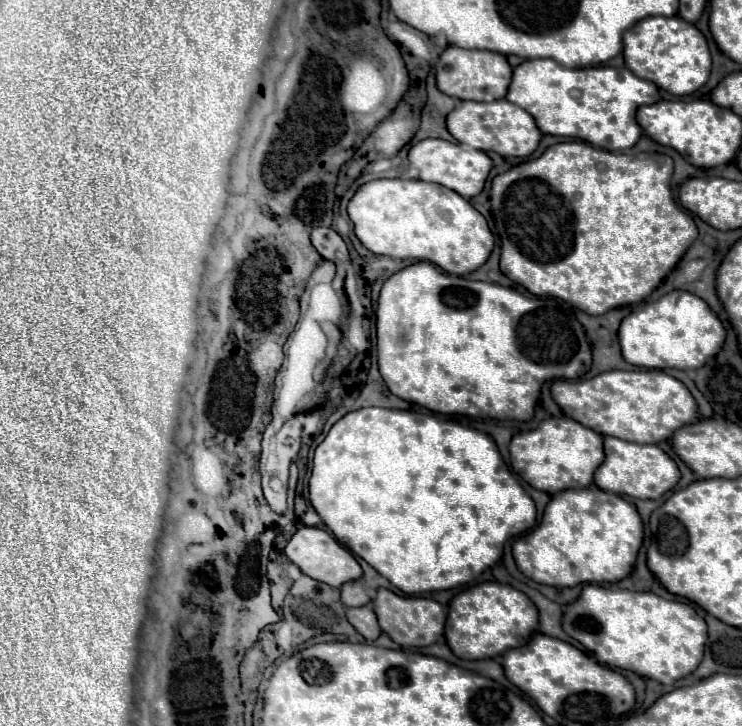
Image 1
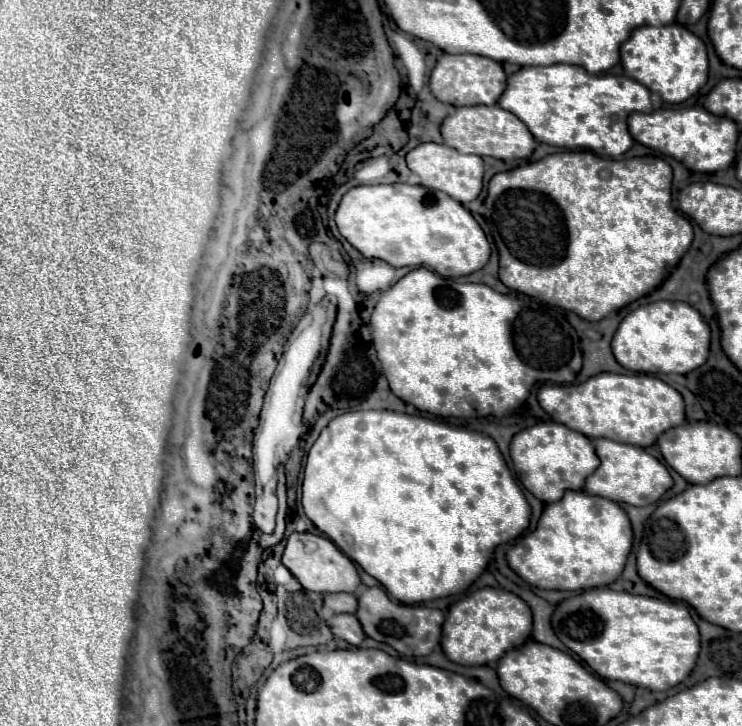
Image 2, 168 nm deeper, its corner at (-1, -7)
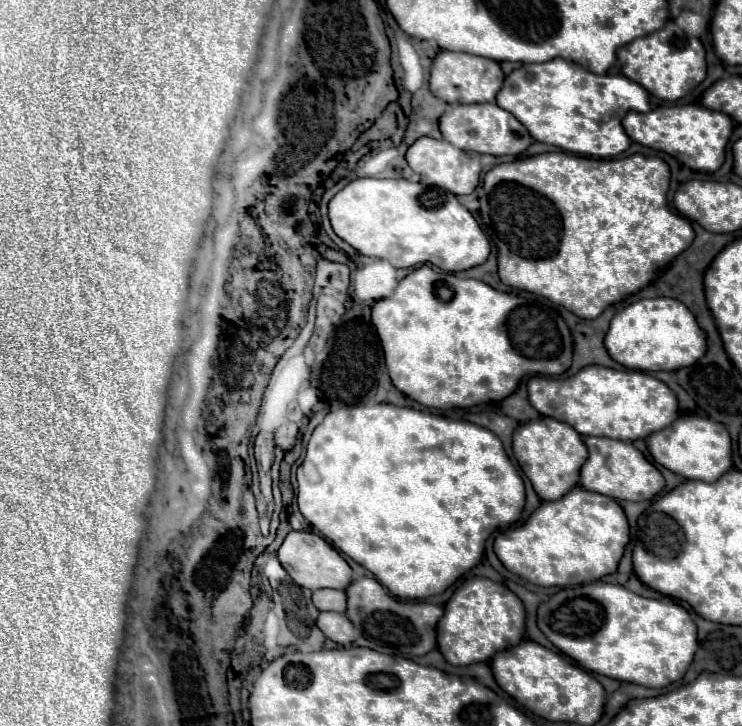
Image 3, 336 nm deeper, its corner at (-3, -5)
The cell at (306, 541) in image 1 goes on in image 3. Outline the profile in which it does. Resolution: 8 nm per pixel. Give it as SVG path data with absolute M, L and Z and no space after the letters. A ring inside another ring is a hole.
M290 531L278 549L278 559L282 567L288 571L288 575L306 589L346 589L348 583L352 583L352 567L346 563L346 559L320 535L310 531Z

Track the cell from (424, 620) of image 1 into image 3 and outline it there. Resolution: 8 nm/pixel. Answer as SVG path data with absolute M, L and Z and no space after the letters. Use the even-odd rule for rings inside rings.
M362 577L350 583L346 589L348 595L348 619L354 623L364 637L374 639L376 643L388 645L394 649L396 655L404 657L420 657L426 655L436 647L436 623L444 609L432 603L414 603L414 601L400 601L392 597L376 579Z

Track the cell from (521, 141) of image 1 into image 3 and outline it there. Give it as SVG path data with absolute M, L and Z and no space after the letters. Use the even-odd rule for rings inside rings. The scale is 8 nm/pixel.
M476 103L476 105L454 105L448 113L440 117L442 137L458 149L490 153L490 155L520 155L532 145L532 135L528 129L508 111L496 103Z

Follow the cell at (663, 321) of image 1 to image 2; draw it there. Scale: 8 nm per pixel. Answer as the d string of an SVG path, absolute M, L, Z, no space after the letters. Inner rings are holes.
M656 301L648 305L640 305L638 309L630 311L618 325L612 337L612 353L616 361L636 373L690 373L698 365L704 365L710 349L710 327L702 319L702 315L682 301Z

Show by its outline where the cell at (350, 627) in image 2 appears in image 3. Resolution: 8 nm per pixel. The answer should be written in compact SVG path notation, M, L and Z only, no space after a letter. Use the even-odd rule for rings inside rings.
M320 613L316 623L328 639L336 641L342 647L350 647L356 641L356 627L348 623L348 617L344 613Z

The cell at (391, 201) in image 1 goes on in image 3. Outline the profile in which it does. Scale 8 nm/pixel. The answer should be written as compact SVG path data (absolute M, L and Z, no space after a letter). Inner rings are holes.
M356 179L332 197L328 215L338 237L342 237L362 255L386 259L394 267L414 267L430 263L440 267L442 271L458 273L482 265L490 255L490 243L476 219L464 205L458 203L456 195L440 187L426 187L422 183L412 183L406 179Z

